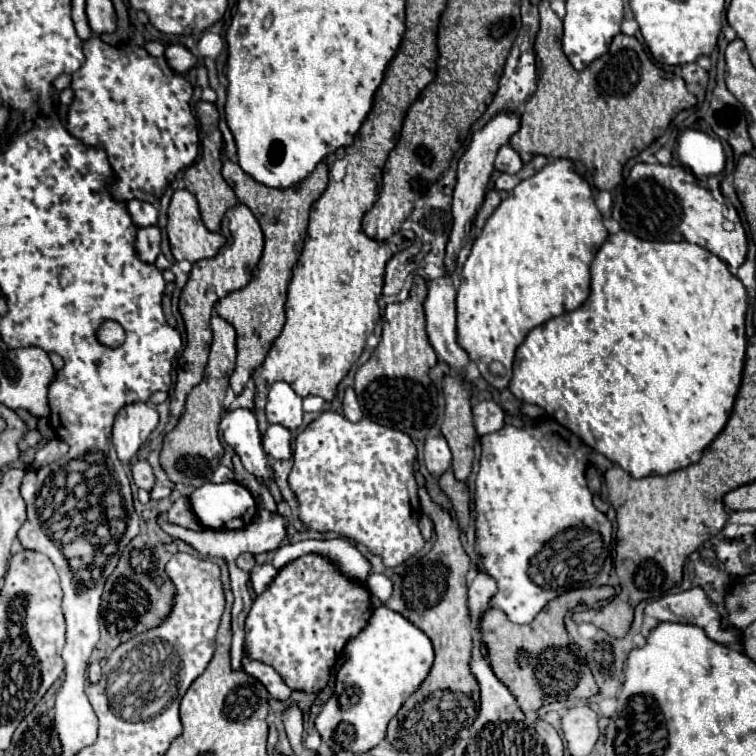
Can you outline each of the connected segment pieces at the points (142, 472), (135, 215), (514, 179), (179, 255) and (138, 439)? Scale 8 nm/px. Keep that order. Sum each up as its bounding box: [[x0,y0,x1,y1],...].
[[132,460,156,492],[128,200,158,228],[496,172,520,192],[168,190,226,262],[112,402,158,466]]

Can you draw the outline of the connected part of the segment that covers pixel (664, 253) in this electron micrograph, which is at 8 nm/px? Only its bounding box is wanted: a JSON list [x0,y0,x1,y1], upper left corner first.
[510,230,748,478]

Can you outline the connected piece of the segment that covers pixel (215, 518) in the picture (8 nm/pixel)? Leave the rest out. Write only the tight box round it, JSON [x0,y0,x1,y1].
[190,482,256,530]

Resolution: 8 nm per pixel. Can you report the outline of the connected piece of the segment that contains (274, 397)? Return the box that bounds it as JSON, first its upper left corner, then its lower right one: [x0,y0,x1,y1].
[266,382,302,430]

